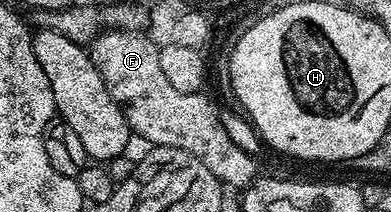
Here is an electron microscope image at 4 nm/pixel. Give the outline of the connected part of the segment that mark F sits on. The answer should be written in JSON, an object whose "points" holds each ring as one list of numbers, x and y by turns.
{"points":[[106,30,89,45,90,60,98,67,112,98,120,106,135,137,143,136,147,145,166,144,170,148,188,150,227,189,245,190,259,175,254,160,230,137,222,125,212,101,202,92,180,94,164,75,158,57,159,45,153,44,141,31]]}

